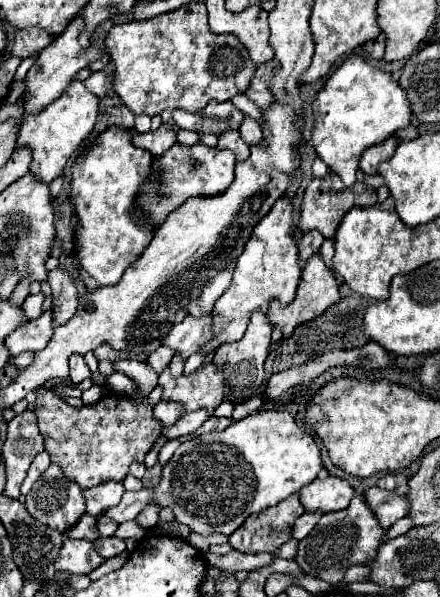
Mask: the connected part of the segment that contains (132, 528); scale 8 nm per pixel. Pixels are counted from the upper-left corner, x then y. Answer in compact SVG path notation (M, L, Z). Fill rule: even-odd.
M127 521L127 523L119 525L115 535L121 537L121 539L137 539L139 541L139 539L143 539L147 535L147 529L141 527L137 521Z

